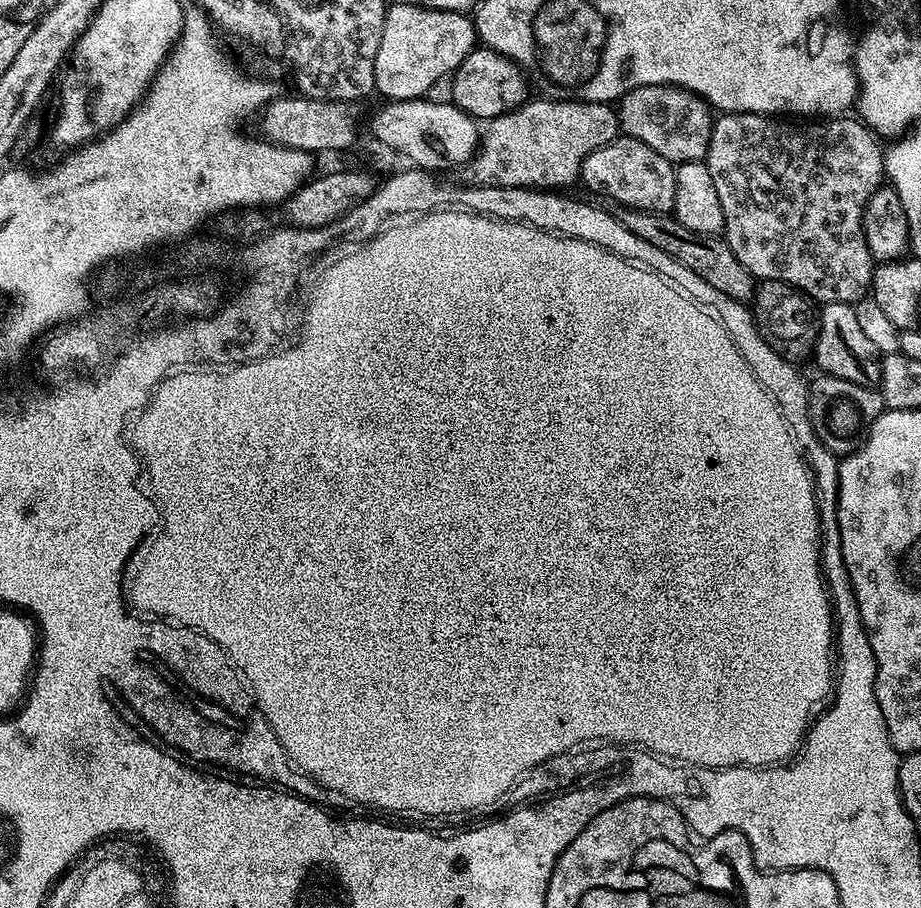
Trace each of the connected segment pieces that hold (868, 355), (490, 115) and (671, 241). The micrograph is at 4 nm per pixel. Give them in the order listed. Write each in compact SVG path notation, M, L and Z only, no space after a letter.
M825 304L819 309L814 361L816 360L821 373L846 378L846 382L876 386L880 382L881 359L882 354L874 342L870 342L870 338L866 338L862 331L853 305Z
M483 46L473 48L471 54L456 67L455 72L451 73L451 80L451 103L461 108L467 116L480 122L493 120L504 112L513 112L530 96L525 73L521 72L519 66L510 58L498 54L493 48Z
M650 212L639 213L637 224L634 224L634 231L638 238L646 238L646 242L654 242L658 250L666 250L670 258L678 258L682 266L687 266L689 270L694 270L698 278L710 282L716 290L722 290L724 294L730 294L735 300L751 301L755 297L758 287L757 281L738 262L738 258L730 250L727 240L719 235L703 236L694 230L686 230L682 222L678 222L672 214L653 214Z

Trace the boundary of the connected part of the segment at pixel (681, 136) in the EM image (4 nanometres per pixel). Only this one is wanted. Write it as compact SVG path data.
M655 84L654 86L635 88L620 97L618 115L620 131L623 135L638 138L638 142L646 142L646 146L650 146L650 150L662 154L662 158L666 158L674 166L695 160L703 161L707 157L714 112L701 96L695 96L690 90L675 88L672 84Z

